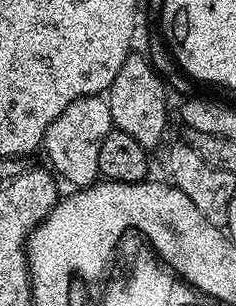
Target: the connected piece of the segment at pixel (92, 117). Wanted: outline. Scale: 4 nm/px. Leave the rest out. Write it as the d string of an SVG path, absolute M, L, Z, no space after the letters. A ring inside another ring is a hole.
M103 96L83 97L70 103L70 107L66 107L66 111L62 111L62 115L58 115L58 119L54 119L44 132L42 149L48 152L47 164L61 178L64 176L72 187L95 185L100 177L98 151L102 151L102 139L106 139L113 128L110 107Z

